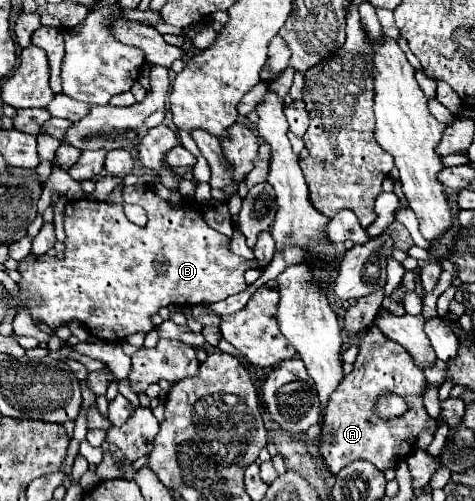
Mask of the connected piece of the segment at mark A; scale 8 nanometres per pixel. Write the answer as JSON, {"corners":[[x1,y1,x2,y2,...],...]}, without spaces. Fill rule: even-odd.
{"corners":[[372,325,360,339,360,353,354,361,352,373,340,381,322,417,318,451,328,471,336,477,336,473,340,473,340,469,352,461,370,461,376,469,388,471,404,461,414,451,418,433,424,429,436,429,438,425,424,409,420,395,424,383,426,379,422,377,422,371,412,371,412,357,408,351,396,341,378,333,378,327],[380,393,396,393,398,397,406,397,410,411,394,417,392,421,382,419,376,413,376,397,380,397]]}

